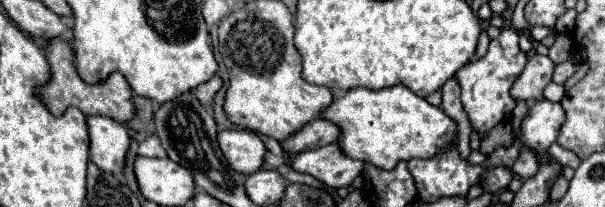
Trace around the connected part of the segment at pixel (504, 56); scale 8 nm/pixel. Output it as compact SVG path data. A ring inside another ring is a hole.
M503 29L497 39L489 43L489 51L485 57L467 63L461 67L455 75L459 87L461 87L461 103L469 117L469 123L473 125L473 131L479 133L479 137L487 137L487 133L503 121L503 115L511 115L515 109L515 99L511 97L511 85L517 81L519 73L525 69L527 53L519 49L519 33L515 29Z

